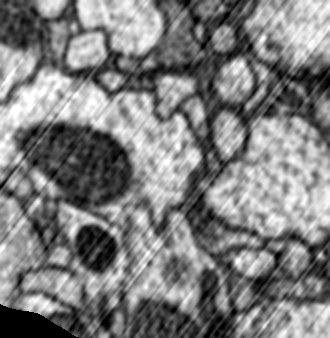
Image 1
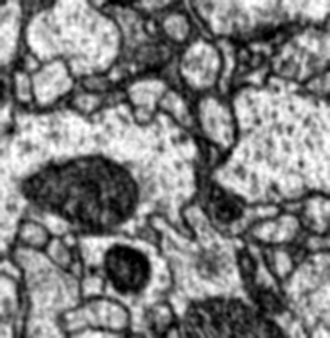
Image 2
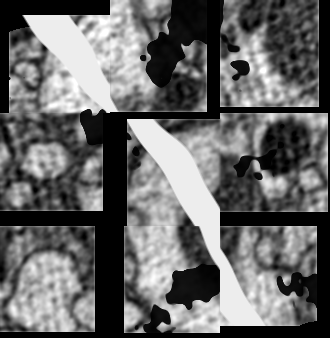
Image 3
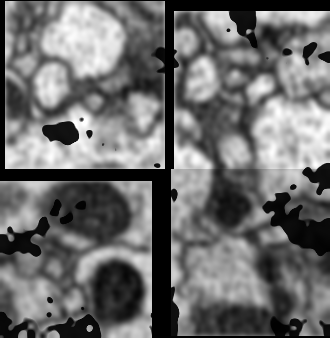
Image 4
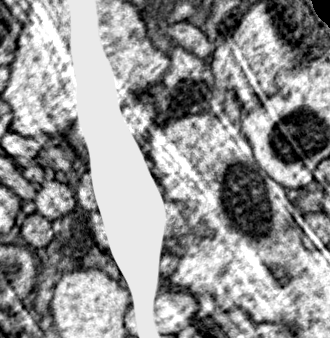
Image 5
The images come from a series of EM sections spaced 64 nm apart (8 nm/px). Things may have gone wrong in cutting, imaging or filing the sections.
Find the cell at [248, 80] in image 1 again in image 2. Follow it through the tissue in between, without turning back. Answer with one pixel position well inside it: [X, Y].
[200, 63]

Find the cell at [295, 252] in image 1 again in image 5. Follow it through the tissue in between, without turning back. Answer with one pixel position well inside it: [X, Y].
[163, 0]

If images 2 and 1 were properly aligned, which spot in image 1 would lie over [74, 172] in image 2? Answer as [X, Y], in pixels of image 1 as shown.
[78, 142]

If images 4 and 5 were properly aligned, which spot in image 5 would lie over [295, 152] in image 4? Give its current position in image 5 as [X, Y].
[62, 82]

